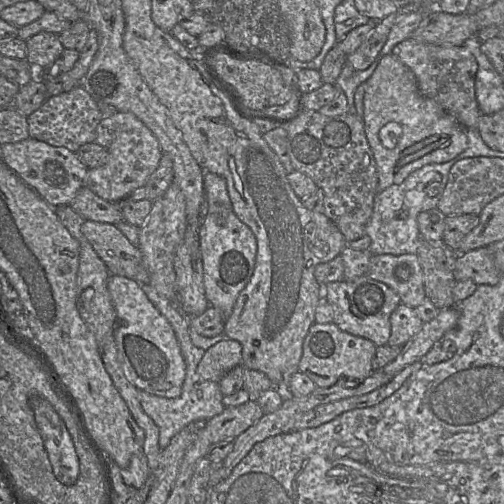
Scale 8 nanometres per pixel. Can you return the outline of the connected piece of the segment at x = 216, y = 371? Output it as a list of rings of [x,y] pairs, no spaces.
[[[226,338],[205,351],[197,372],[202,379],[218,383],[224,375],[241,364],[242,345]]]

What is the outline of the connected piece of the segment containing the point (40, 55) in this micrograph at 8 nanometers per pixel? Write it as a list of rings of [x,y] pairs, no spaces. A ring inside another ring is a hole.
[[[40,32],[26,40],[26,61],[35,70],[41,70],[51,65],[63,49],[58,35]]]

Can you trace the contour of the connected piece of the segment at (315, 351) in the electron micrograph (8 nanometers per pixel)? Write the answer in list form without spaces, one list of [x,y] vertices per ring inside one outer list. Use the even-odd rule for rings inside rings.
[[[315,322],[303,342],[299,371],[321,388],[333,386],[342,379],[363,379],[374,372],[373,358],[376,350],[377,346],[372,341],[343,331],[333,322]]]

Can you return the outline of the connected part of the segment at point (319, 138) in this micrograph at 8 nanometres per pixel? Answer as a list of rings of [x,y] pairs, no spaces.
[[[306,111],[284,127],[287,130],[287,152],[294,170],[310,177],[324,192],[323,213],[337,226],[347,242],[362,238],[378,193],[377,166],[366,138],[362,117],[347,112],[339,116],[325,116],[319,111]]]

